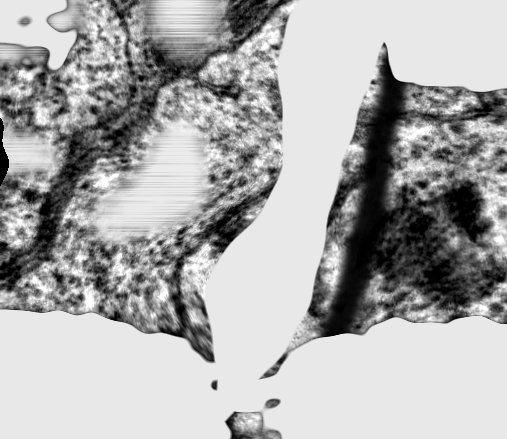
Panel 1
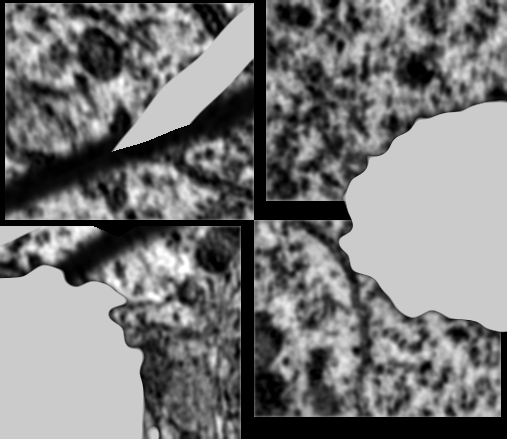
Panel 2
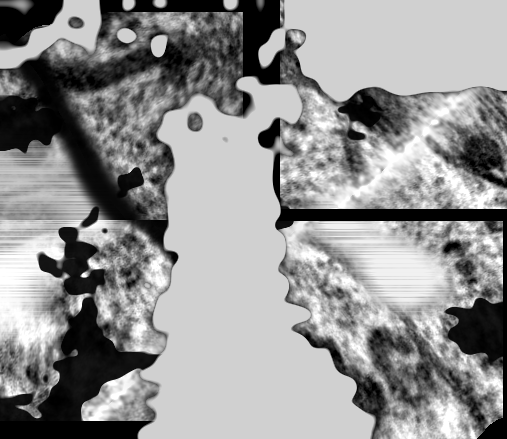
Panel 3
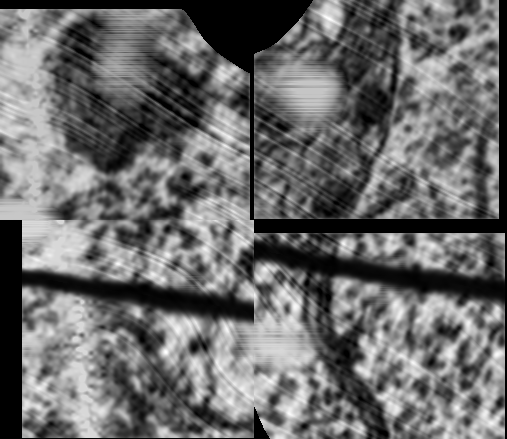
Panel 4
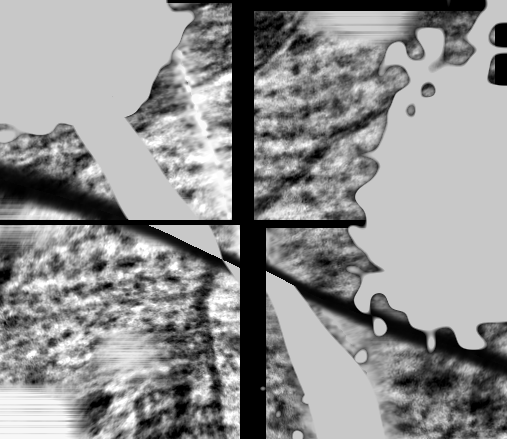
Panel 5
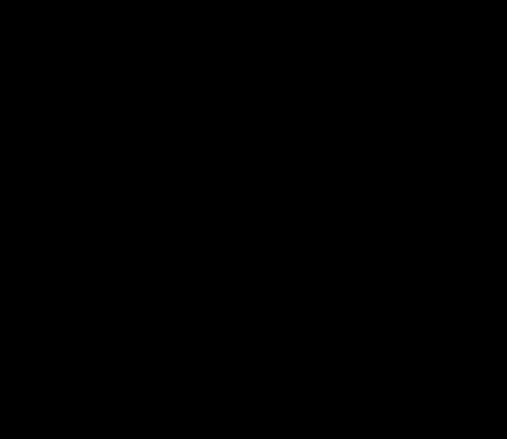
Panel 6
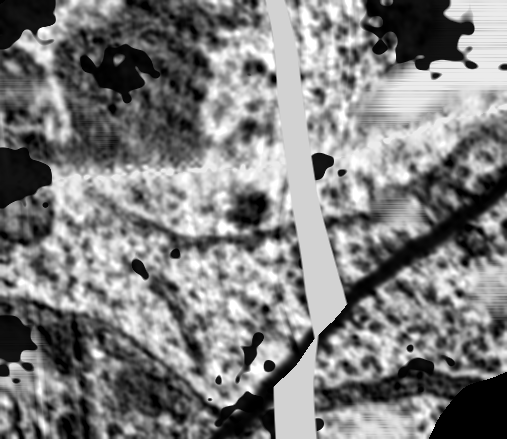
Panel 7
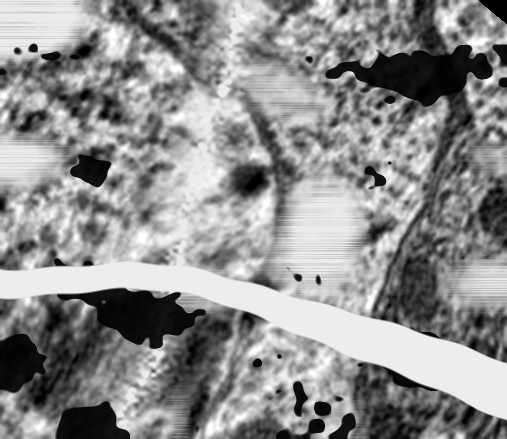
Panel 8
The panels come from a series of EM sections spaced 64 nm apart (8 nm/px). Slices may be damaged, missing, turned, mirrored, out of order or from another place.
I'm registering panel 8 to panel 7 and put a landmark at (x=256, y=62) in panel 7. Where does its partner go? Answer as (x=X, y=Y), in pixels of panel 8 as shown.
(x=85, y=231)

